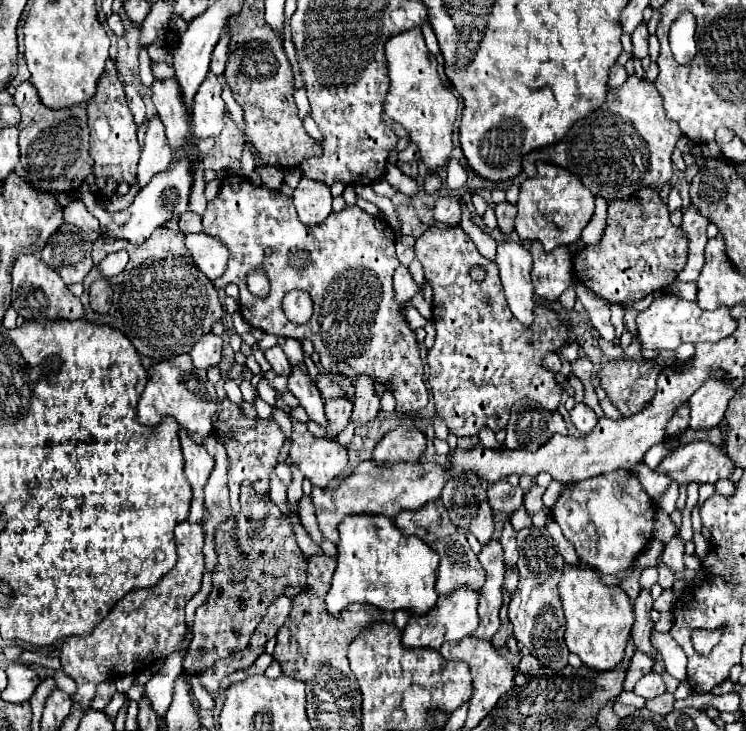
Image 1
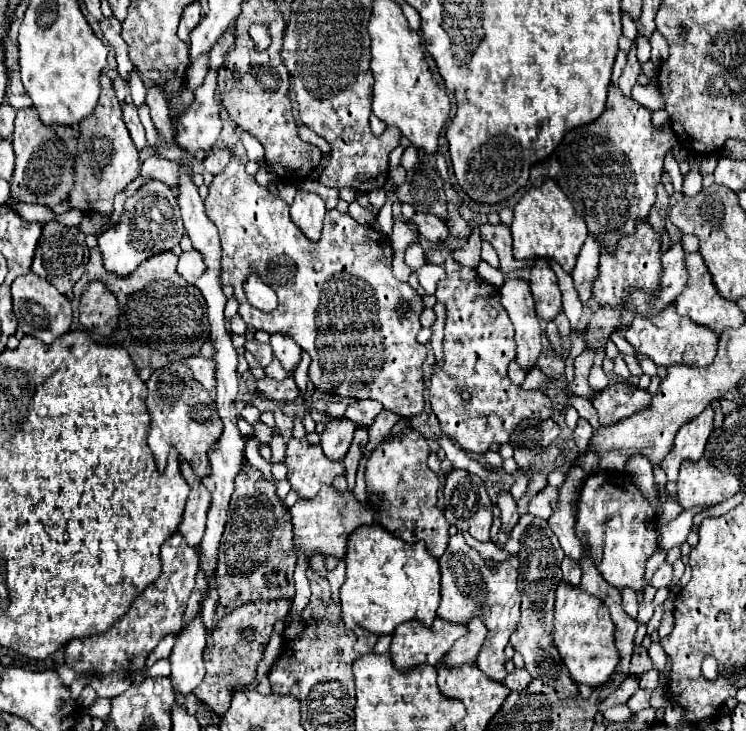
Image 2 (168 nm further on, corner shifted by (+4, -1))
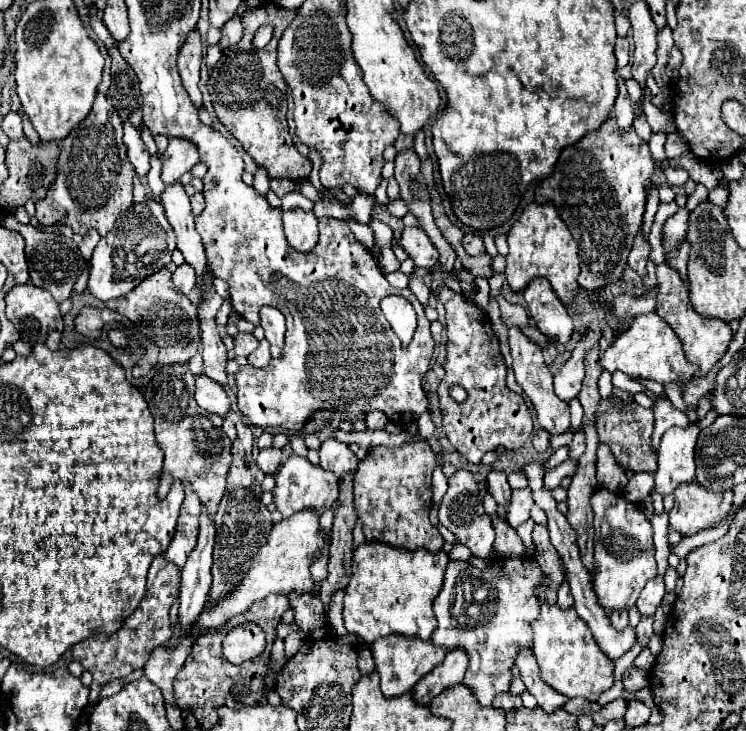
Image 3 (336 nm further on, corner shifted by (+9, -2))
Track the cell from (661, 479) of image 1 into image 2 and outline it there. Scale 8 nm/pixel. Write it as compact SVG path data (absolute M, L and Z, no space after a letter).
M707 407L701 415L697 415L693 421L685 423L685 427L677 431L671 453L661 461L661 469L667 473L669 481L677 479L679 467L683 461L697 461L703 457L703 449L705 449L705 443L711 431L713 431L713 409L711 407Z

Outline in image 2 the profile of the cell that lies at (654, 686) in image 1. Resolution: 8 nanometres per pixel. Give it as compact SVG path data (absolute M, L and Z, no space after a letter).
M637 689L637 693L629 699L627 707L629 707L633 713L637 713L637 711L641 711L641 709L647 709L647 707L649 707L649 697L651 697L649 691Z

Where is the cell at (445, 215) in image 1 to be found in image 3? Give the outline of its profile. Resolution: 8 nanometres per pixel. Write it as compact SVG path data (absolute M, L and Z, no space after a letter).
M404 228L402 232L402 242L400 246L414 258L416 266L430 268L438 262L438 252L432 240L428 240L426 232L422 228Z

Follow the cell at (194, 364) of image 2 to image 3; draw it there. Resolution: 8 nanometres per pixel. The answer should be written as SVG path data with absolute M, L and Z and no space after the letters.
M204 374L194 376L196 378L196 392L194 398L198 402L200 408L204 408L206 412L224 416L230 410L230 398L224 392L224 388L220 384L216 384L214 380L210 380Z

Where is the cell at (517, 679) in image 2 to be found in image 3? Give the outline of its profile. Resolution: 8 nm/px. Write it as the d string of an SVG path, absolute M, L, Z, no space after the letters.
M504 692L504 694L496 696L496 700L492 704L494 704L494 708L512 710L512 708L520 708L522 706L522 698L520 696L512 696L510 692Z

